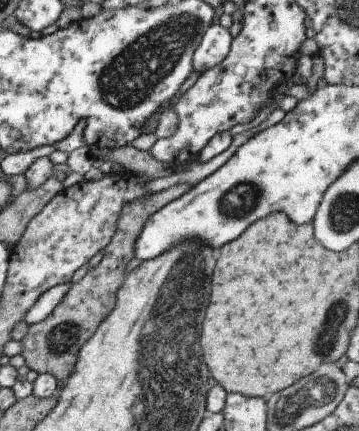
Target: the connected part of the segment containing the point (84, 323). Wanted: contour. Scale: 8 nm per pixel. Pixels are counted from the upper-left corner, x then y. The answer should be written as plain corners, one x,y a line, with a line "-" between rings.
186,184
174,185
169,189
152,193
145,199
124,205
116,223
115,233
104,247
100,262
76,284
70,282
69,289
52,312
40,322
29,325
26,336
20,340
23,346
20,355
23,356
29,370
34,370
38,375
51,374
57,382
64,380
73,371
79,348
94,334
97,326
106,318
108,310
114,308
116,291
127,275
124,266
135,257
134,244
143,224
159,208
178,198
190,187

